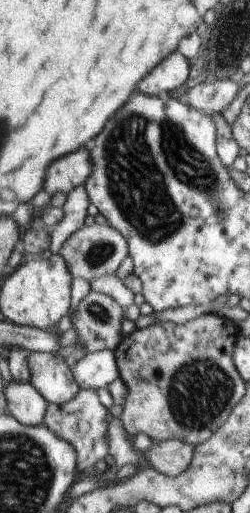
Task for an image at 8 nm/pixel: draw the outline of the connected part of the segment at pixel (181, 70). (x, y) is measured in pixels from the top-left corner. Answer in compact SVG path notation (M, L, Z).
M172 53L168 59L158 63L152 73L144 75L140 83L136 83L138 91L144 95L155 96L166 94L180 87L188 77L188 63L180 53Z

